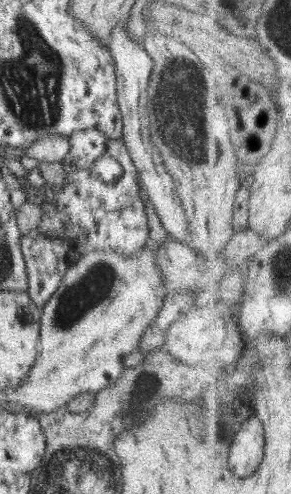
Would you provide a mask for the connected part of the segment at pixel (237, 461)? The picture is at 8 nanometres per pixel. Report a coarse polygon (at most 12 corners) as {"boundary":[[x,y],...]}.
{"boundary":[[245,421],[230,455],[234,472],[260,471],[268,452],[265,422]]}

